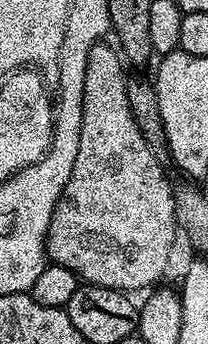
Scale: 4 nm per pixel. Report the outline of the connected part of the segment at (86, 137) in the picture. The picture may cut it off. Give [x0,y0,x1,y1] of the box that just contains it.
[45,42,179,294]

